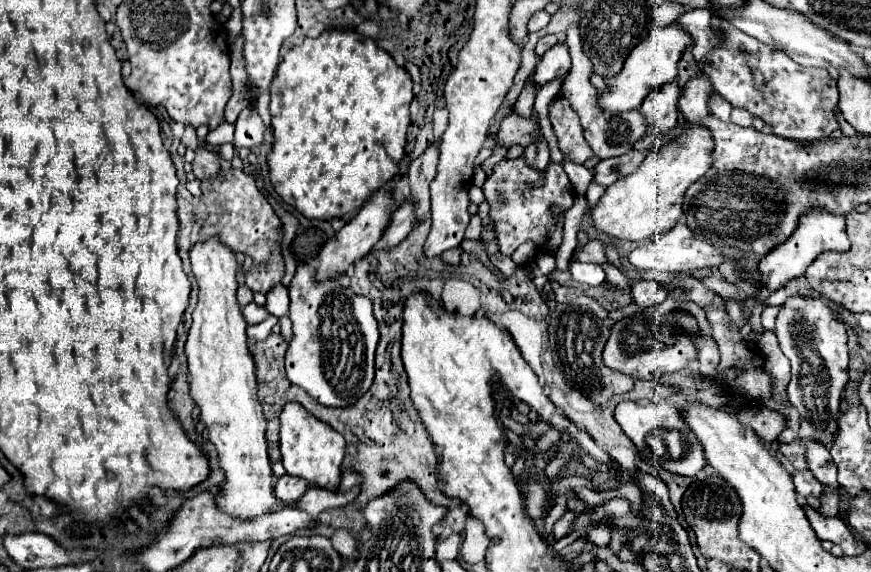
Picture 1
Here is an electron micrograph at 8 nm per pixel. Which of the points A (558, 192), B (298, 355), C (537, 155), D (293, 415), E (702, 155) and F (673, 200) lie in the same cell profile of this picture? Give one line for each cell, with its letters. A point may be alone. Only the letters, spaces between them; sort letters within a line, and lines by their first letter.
A
B
C
D
E F

